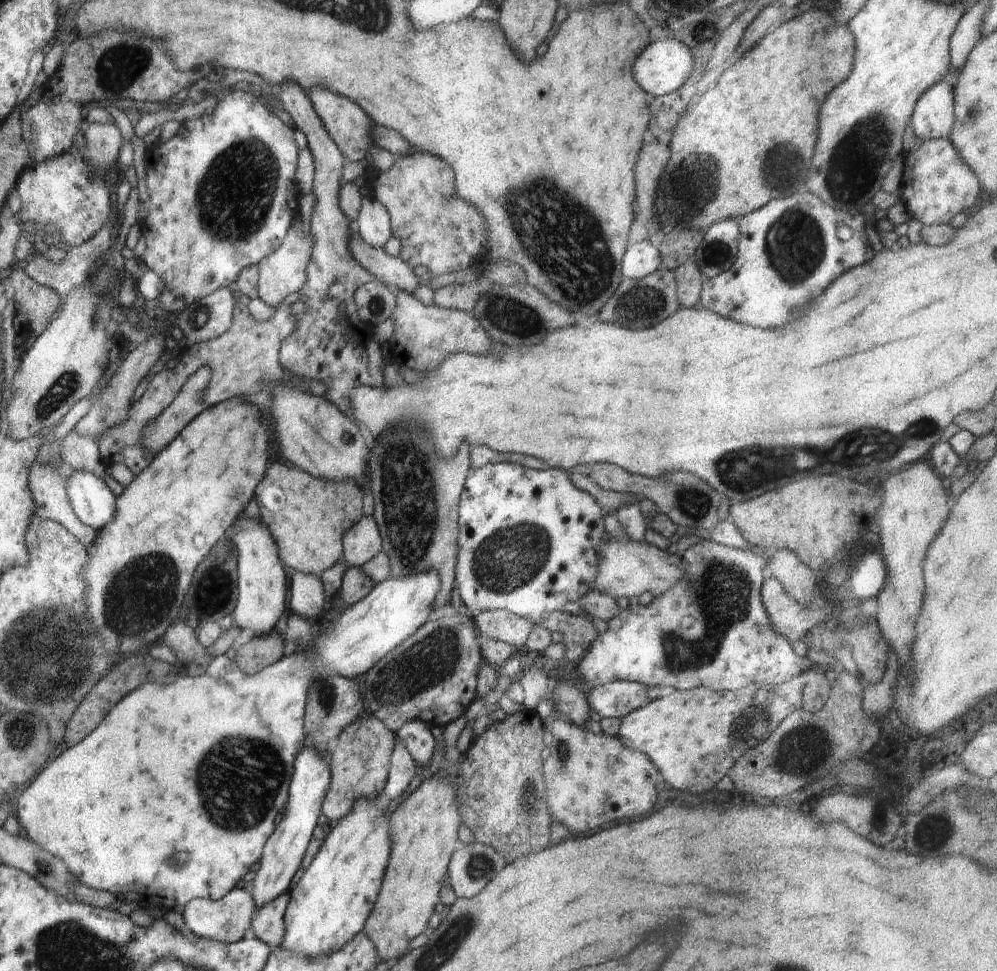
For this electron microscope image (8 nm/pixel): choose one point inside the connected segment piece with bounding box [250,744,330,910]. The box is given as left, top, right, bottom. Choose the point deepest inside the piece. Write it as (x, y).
(282, 855)

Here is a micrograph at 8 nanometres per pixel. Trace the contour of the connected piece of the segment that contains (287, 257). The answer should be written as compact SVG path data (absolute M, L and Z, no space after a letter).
M299 213L290 224L288 232L284 234L282 244L272 254L266 254L266 257L258 262L257 290L259 299L264 304L278 307L288 295L302 289L307 280L307 268L312 262L312 248L314 248L314 236L311 230L305 231Z

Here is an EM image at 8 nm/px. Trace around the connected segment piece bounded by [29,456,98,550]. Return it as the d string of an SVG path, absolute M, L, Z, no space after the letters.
M53 457L47 461L41 460L38 466L34 466L33 473L29 476L29 486L34 494L34 499L37 502L39 509L39 518L57 521L64 526L72 535L76 536L84 544L87 550L96 546L96 538L98 538L98 531L94 531L90 526L83 524L74 514L70 500L68 500L68 486L69 470L65 463L61 462L61 458Z

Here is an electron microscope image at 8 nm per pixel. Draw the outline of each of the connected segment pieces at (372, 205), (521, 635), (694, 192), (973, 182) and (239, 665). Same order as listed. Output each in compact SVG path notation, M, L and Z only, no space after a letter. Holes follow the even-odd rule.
M363 198L361 210L354 223L360 237L372 248L383 248L390 240L390 214L380 202Z
M506 610L486 611L472 618L475 626L488 639L501 641L525 649L525 643L534 630L534 624L526 618Z
M810 9L784 22L773 32L767 32L748 54L728 68L718 84L702 94L698 104L688 110L676 124L670 142L672 156L664 168L656 188L656 216L669 229L688 228L705 232L712 224L725 219L744 217L763 208L772 198L794 194L806 180L818 138L818 112L826 94L838 86L852 70L854 38L846 25L836 22L831 12ZM794 110L804 116L804 126L798 128Z
M950 139L924 140L911 151L904 153L904 174L898 189L899 200L904 204L906 212L918 219L924 226L930 224L946 224L954 216L962 213L962 210L970 208L980 194L980 182L976 174L962 162L958 150L950 144Z
M276 630L266 636L254 636L236 650L234 667L245 674L256 674L283 658L285 644L281 634Z

